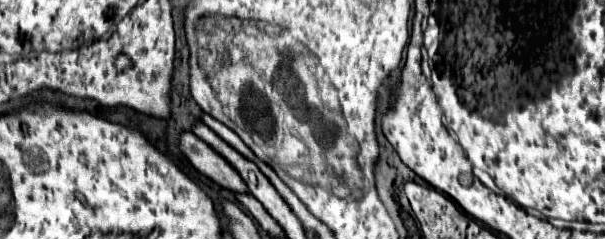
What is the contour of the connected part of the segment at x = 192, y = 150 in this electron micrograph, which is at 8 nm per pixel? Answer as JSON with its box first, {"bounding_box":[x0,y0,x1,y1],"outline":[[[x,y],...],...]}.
{"bounding_box":[181,132,249,194],"outline":[[[193,132],[181,134],[181,152],[189,158],[189,162],[207,178],[217,182],[219,186],[237,192],[237,194],[249,194],[247,184],[243,184],[243,178],[239,172],[221,156],[217,154],[209,144],[205,144],[201,138],[197,138]]]}

